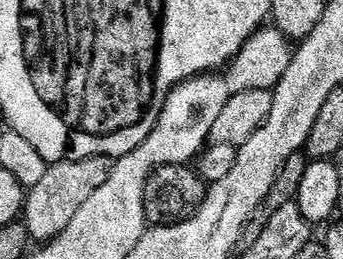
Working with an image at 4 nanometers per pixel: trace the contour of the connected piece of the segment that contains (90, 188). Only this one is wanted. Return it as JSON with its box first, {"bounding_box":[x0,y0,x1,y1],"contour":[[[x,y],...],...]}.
{"bounding_box":[23,158,111,243],"contour":[[[105,158],[82,159],[80,162],[62,162],[47,166],[39,184],[27,192],[23,218],[30,238],[36,243],[47,243],[72,223],[76,212],[104,185],[110,176],[111,164]]]}

